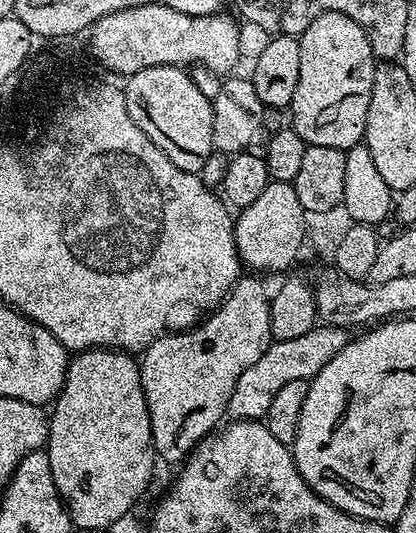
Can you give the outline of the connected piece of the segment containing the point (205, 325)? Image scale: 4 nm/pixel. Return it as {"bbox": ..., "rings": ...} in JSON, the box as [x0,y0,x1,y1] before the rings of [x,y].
{"bbox":[138,275,272,462],"rings":[[[243,275],[230,288],[230,294],[222,300],[221,305],[213,310],[205,320],[195,325],[192,329],[171,331],[164,337],[156,338],[141,354],[138,370],[140,371],[140,379],[142,380],[144,399],[148,403],[148,415],[150,416],[150,426],[152,427],[154,451],[161,460],[163,457],[166,461],[181,462],[183,459],[189,457],[191,451],[194,450],[194,446],[203,437],[209,437],[211,433],[219,428],[220,422],[227,416],[226,408],[228,407],[228,399],[232,399],[232,390],[236,387],[236,379],[240,379],[240,375],[244,375],[244,371],[248,371],[248,367],[252,367],[252,363],[256,363],[256,359],[260,359],[260,355],[264,355],[264,351],[268,351],[268,347],[270,346],[272,340],[270,335],[270,299],[271,294],[268,292],[268,289],[266,293],[265,287],[256,278]]]}

